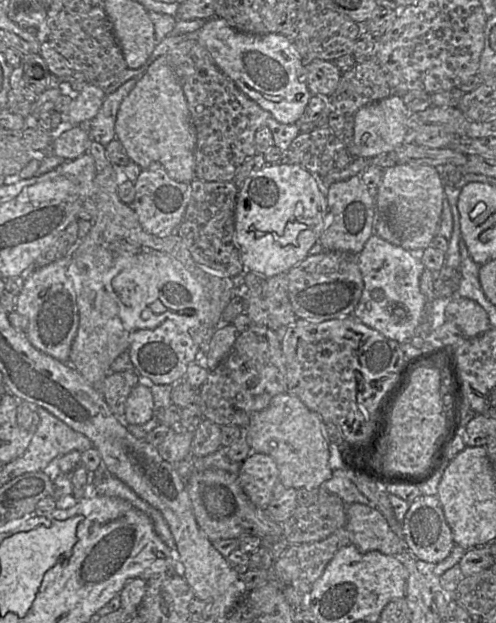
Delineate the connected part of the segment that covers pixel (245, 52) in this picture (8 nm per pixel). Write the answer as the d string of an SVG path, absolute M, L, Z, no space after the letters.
M215 16L198 30L197 41L237 88L269 111L278 122L298 122L312 94L307 85L304 62L291 39L280 33L243 33L230 27L225 19Z

